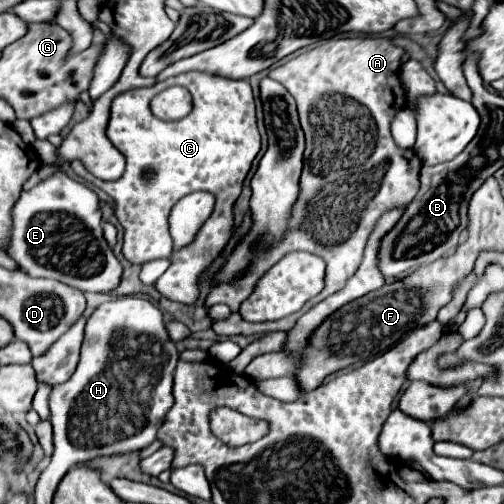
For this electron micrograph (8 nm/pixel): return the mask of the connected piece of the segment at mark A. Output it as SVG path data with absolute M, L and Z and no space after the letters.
M340 38L330 40L322 46L316 46L286 64L274 68L268 76L280 84L294 96L300 114L300 126L306 134L306 152L304 152L304 170L300 178L300 198L292 210L292 218L288 224L288 236L284 236L276 246L260 252L258 248L256 258L248 274L238 280L236 284L220 284L214 288L204 302L226 304L232 312L238 312L240 304L254 292L256 282L288 252L306 250L312 252L326 262L326 288L312 298L312 304L322 302L324 298L342 290L348 278L358 270L362 262L362 254L368 242L370 232L374 230L376 220L392 210L394 206L408 206L412 198L418 194L420 188L420 166L422 160L412 150L402 150L396 146L390 134L390 122L399 109L406 106L406 93L400 82L398 72L402 64L404 50L394 46L388 38Z

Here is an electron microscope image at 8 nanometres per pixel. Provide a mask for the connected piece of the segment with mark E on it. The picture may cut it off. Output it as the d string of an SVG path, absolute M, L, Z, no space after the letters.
M60 170L54 176L50 176L48 180L34 186L32 190L22 192L12 210L12 218L14 218L14 228L12 228L12 240L10 240L8 254L30 276L52 278L52 280L64 282L68 286L74 286L82 292L108 292L120 284L122 266L116 260L108 242L104 240L98 196L86 184L72 180L70 176L64 174L63 170Z

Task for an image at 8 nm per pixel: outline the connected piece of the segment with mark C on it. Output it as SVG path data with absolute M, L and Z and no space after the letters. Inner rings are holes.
M186 72L150 88L126 90L112 100L108 138L126 156L126 172L120 180L100 182L76 160L68 162L70 168L86 182L102 188L114 200L114 214L124 228L124 258L132 264L154 258L172 258L172 266L156 282L156 288L170 300L192 304L198 298L198 274L218 256L218 252L222 252L232 234L232 204L240 196L242 180L260 152L256 106L250 84L246 80L216 78L204 72ZM168 86L184 86L192 94L192 112L182 120L164 122L150 112L150 100ZM144 168L154 170L154 176L148 182L142 178ZM196 190L216 194L216 210L200 228L192 244L172 252L168 216L182 196Z

